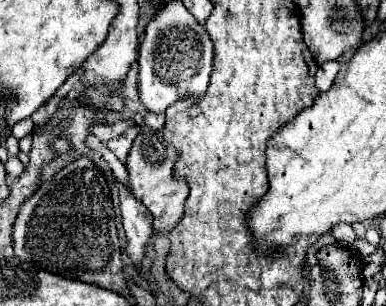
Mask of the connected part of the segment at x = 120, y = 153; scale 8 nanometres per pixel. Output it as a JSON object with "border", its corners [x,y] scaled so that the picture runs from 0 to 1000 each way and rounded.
{"border":[[[345,412],[324,438],[313,438],[308,451],[277,464],[277,484],[324,536],[329,510],[334,510],[334,490],[339,490],[339,471],[345,471],[345,458],[350,458],[355,438],[360,438],[360,412]]]}

